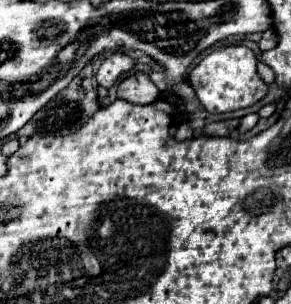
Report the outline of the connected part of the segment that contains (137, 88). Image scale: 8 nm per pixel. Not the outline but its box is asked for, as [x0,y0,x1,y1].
[118,72,160,104]

